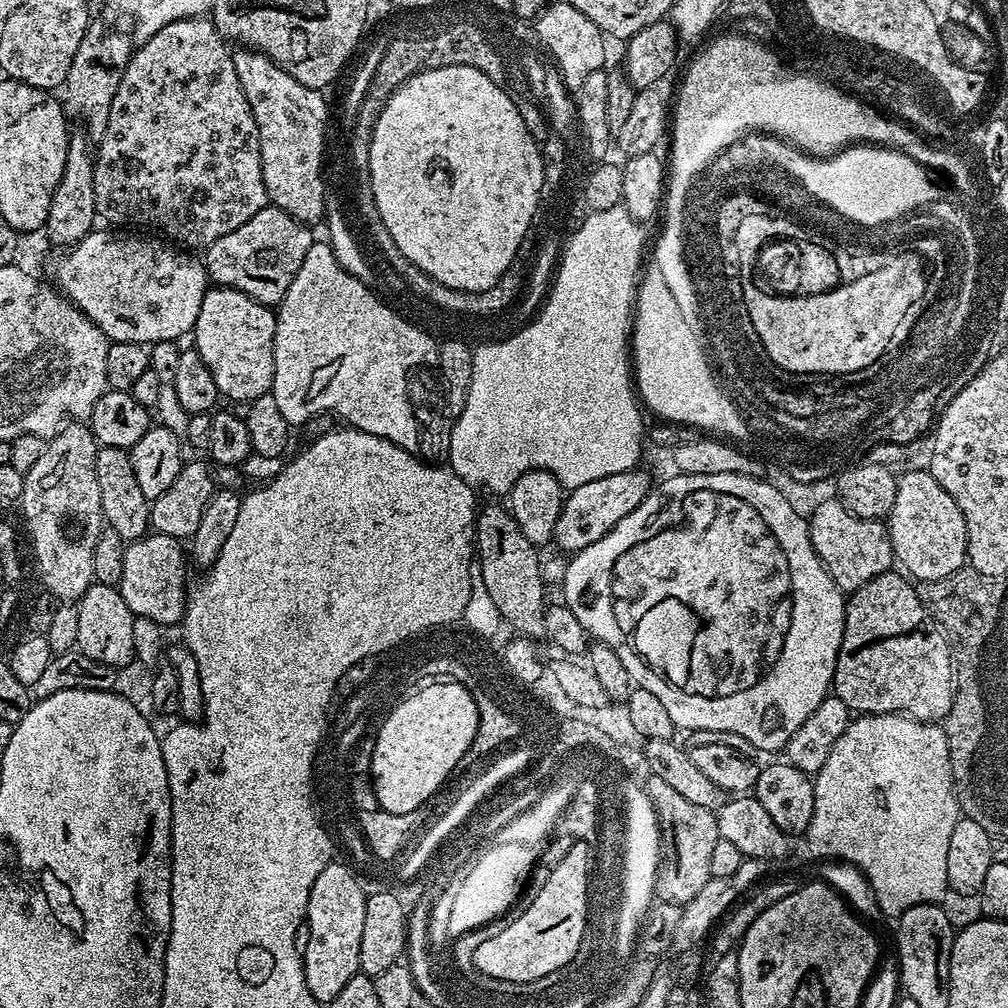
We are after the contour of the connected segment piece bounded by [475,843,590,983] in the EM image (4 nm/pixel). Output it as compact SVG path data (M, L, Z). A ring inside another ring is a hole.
M585 843L563 849L562 862L554 866L543 886L531 893L532 901L508 925L501 926L494 938L477 947L475 961L479 968L517 983L528 983L566 966L574 958L588 923L588 852L590 848Z

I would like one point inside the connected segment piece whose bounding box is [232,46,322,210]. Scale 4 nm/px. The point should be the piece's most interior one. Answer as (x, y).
(289, 113)

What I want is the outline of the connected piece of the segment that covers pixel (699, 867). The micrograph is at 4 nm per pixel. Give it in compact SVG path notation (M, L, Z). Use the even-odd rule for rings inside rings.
M649 775L647 779L646 789L660 828L660 859L657 862L655 899L683 906L713 877L710 857L714 851L714 842L720 840L716 812L685 799L684 795L678 794L661 778Z

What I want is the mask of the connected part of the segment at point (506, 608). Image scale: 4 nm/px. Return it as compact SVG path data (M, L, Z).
M488 504L485 508L483 505L477 511L474 556L480 565L482 581L490 594L495 615L501 616L516 631L513 633L540 638L544 636L546 607L546 600L543 600L546 585L540 572L542 556L530 539L522 534L509 509L500 504Z

